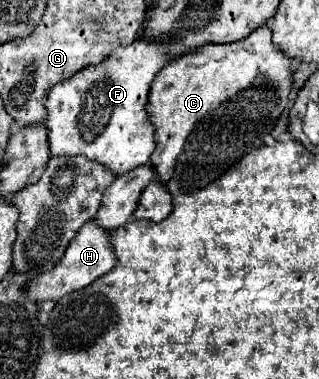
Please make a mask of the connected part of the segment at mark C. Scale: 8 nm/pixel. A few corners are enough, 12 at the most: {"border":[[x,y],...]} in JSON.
{"border":[[260,26],[156,74],[150,166],[172,196],[264,146],[290,60]]}

